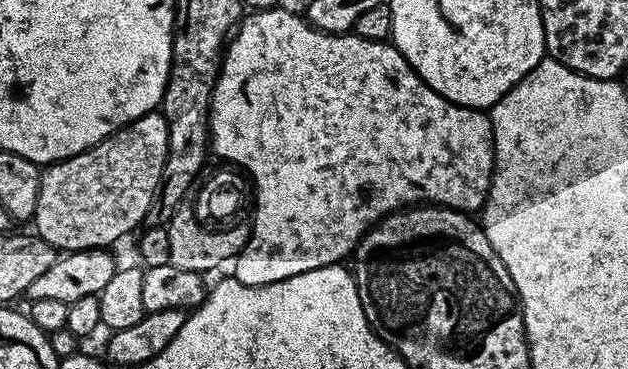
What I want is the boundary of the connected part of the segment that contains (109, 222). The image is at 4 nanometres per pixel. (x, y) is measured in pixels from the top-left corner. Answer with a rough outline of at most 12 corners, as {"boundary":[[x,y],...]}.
{"boundary":[[162,112],[46,166],[34,232],[111,247],[143,225],[168,143]]}

